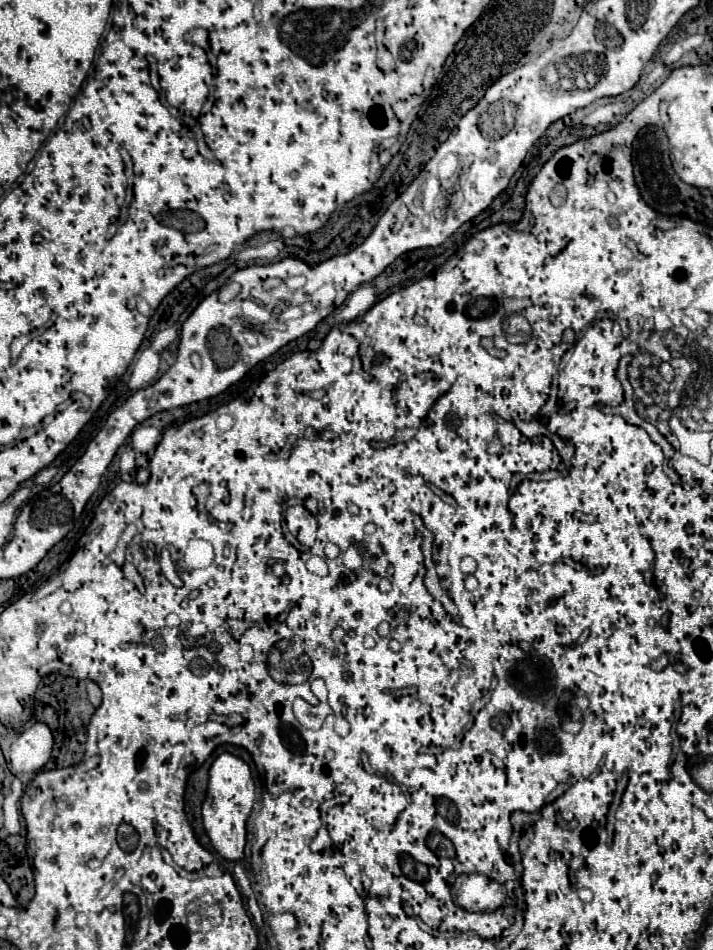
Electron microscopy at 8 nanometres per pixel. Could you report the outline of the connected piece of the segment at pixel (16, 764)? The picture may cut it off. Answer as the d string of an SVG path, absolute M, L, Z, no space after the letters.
M42 722L24 730L10 748L10 770L14 774L38 772L52 756L54 736Z

